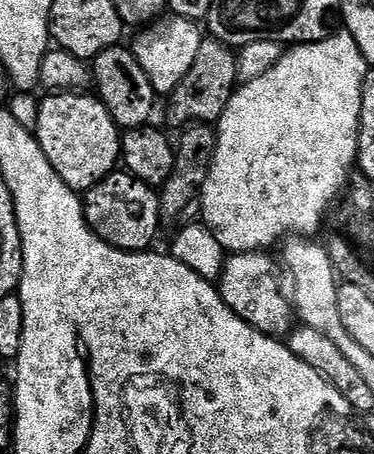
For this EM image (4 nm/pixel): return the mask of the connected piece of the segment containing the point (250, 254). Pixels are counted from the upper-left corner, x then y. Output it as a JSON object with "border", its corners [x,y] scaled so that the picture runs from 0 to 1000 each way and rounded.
{"border":[[[663,553],[655,562],[612,559],[599,573],[599,599],[583,617],[588,652],[679,725],[706,738],[759,742],[786,720],[786,676],[749,643],[749,623],[738,617],[738,588],[727,581],[725,559],[701,553]]]}

